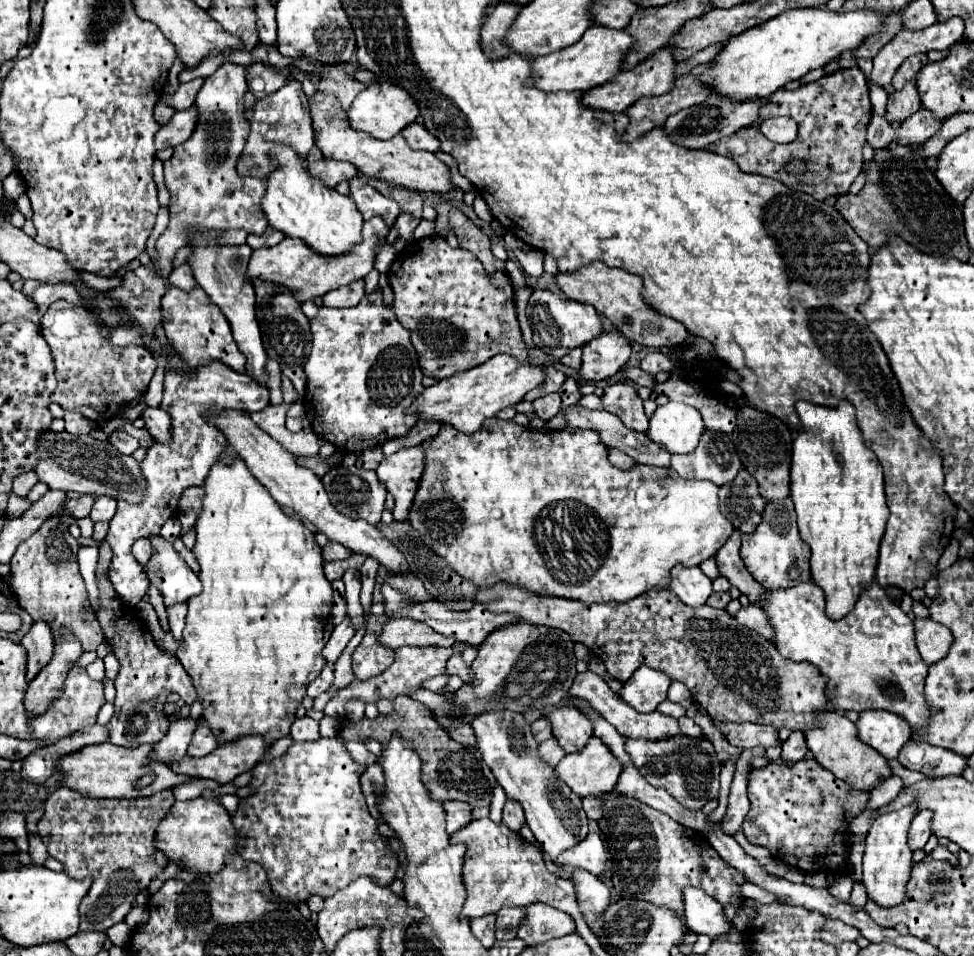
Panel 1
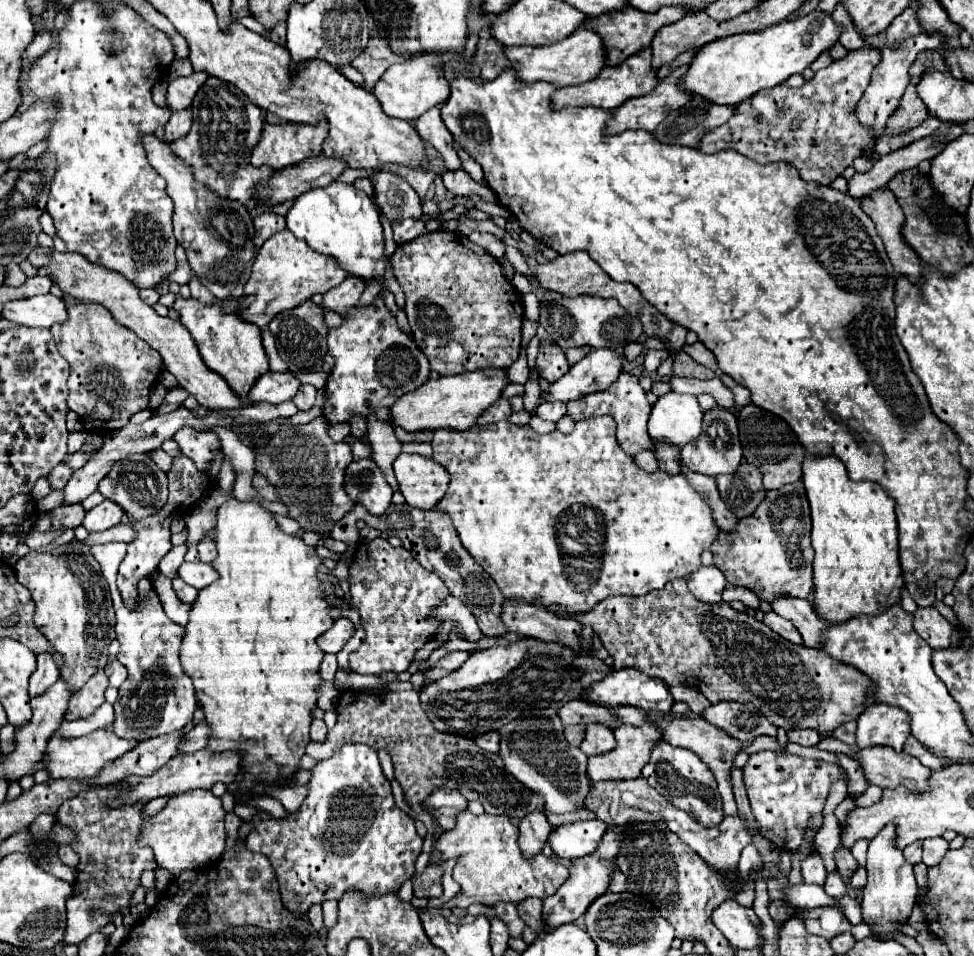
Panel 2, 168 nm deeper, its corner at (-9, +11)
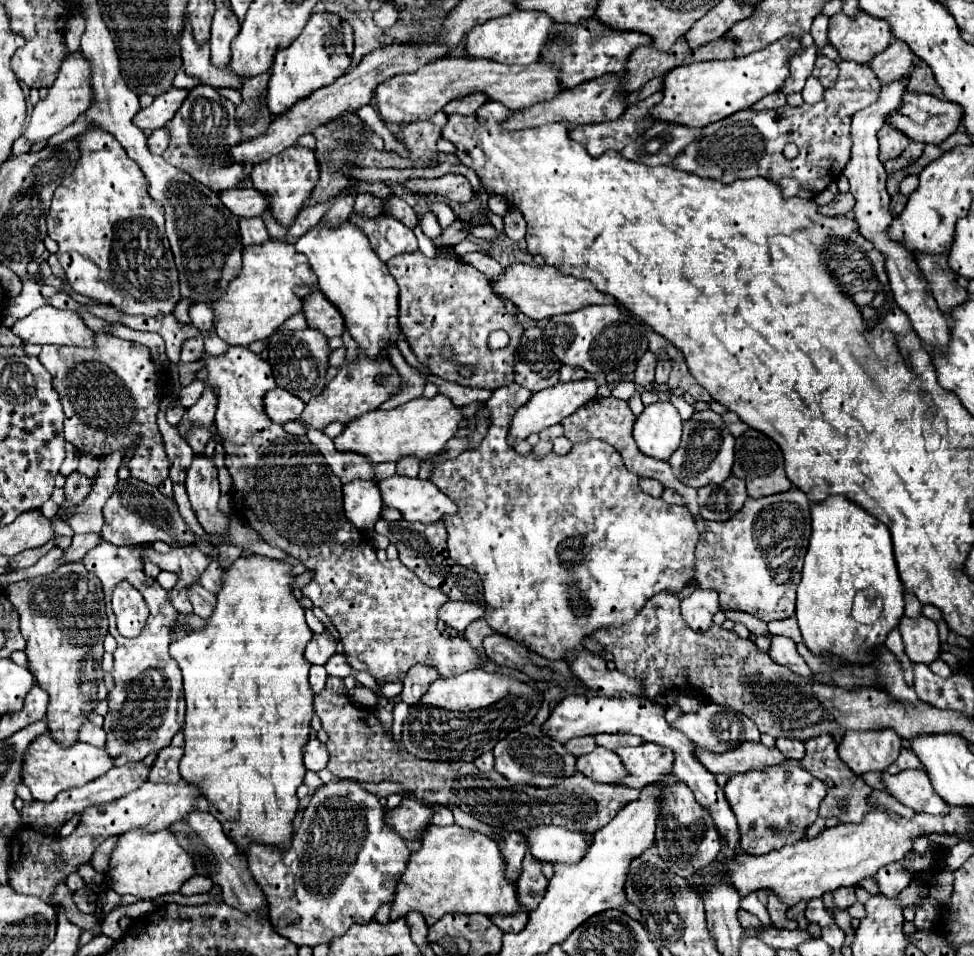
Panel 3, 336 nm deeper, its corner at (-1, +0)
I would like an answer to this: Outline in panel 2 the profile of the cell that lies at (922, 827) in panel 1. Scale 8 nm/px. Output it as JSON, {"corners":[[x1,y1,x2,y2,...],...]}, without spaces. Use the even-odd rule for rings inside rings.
{"corners":[[914,842,912,846,904,848,902,852,904,852,904,858,908,860,908,864,912,864,912,866,920,864,920,860,922,860,922,842]]}

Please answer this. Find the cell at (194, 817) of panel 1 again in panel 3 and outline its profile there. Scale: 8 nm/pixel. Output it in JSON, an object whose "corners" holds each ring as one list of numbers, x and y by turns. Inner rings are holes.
{"corners":[[134,829,120,835,118,845,110,857,106,879,110,881,110,887,120,895,130,893,138,899,154,899,164,893,180,891,182,883,194,873,196,867,192,855,188,855,188,851,178,845,178,839,170,829,160,829,154,833,146,829]]}

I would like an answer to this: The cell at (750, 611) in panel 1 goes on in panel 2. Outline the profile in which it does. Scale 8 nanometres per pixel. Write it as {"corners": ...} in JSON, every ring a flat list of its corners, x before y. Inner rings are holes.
{"corners":[[776,612,766,614,764,624,768,624,768,628,774,630,776,634,780,634,784,640,788,640,788,642,792,642,792,644,802,644,798,630,796,630,788,620,784,620,782,616,776,616]]}

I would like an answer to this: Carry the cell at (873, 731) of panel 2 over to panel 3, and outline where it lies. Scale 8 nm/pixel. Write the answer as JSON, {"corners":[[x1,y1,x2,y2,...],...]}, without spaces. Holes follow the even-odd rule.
{"corners":[[892,729,848,731,838,745,840,759,856,773,884,771,900,753,902,739]]}

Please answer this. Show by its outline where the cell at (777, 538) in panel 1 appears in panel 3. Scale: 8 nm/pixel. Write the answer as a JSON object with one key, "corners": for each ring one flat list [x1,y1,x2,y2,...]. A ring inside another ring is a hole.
{"corners":[[792,487,784,493,748,499,744,511,724,523,696,519,700,541,696,547,694,581,702,589,714,589,720,595,720,607,746,611,762,621,786,619,794,615,796,587,800,583,802,563,810,537,810,501],[790,517,790,521,786,521],[762,519,762,547,756,543,756,533]]}

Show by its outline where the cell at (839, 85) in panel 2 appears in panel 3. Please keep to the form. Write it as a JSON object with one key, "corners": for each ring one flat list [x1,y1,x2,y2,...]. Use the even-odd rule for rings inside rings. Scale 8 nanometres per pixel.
{"corners":[[840,61,840,75,834,85,824,91,822,101,800,107,778,107,774,111,738,111,718,123,702,127,700,139,690,143,676,159,674,167,696,173,700,177,722,179,732,183,736,179,766,177,780,183,784,197,802,195,814,199,830,183,838,181,846,163,850,161,850,119,856,111,876,101,880,91,880,79,874,75,868,63],[794,143,800,153,794,159,784,157,784,145]]}

